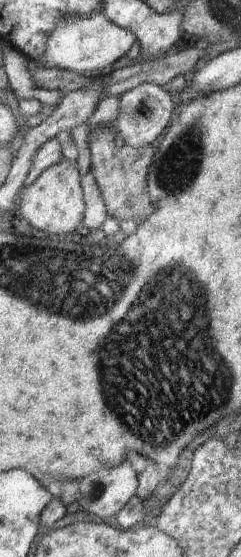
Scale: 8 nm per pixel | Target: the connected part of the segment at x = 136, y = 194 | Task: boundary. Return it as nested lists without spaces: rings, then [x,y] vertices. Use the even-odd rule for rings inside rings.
[[[115,125],[101,127],[91,132],[88,137],[91,152],[91,172],[96,178],[105,199],[108,213],[118,224],[132,220],[139,226],[143,224],[158,208],[154,206],[148,189],[148,174],[154,164],[156,145],[142,149],[124,144],[119,146],[119,138],[115,138]]]

